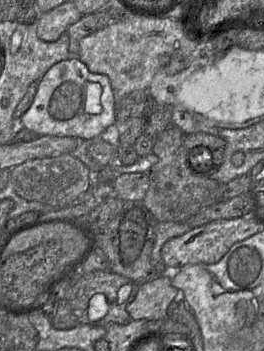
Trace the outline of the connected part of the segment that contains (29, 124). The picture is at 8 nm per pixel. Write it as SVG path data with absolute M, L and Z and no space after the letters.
M78 56L60 61L41 78L33 102L21 121L23 127L39 136L98 138L115 124L115 95L110 80L106 75L92 73Z

